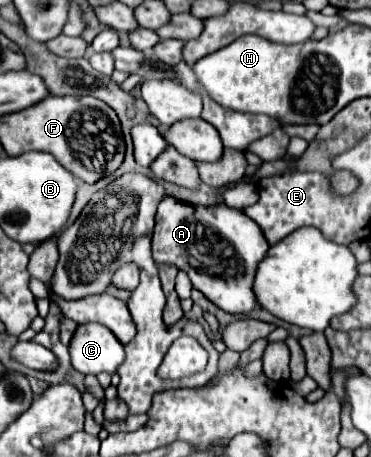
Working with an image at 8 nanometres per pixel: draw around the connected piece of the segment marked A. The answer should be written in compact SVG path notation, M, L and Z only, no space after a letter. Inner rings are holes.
M171 196L163 198L159 204L153 232L155 262L187 272L193 288L203 292L207 300L225 312L251 312L257 306L251 286L255 268L267 250L269 244L261 228L251 218L247 218L243 210L235 210L225 204L193 206Z

